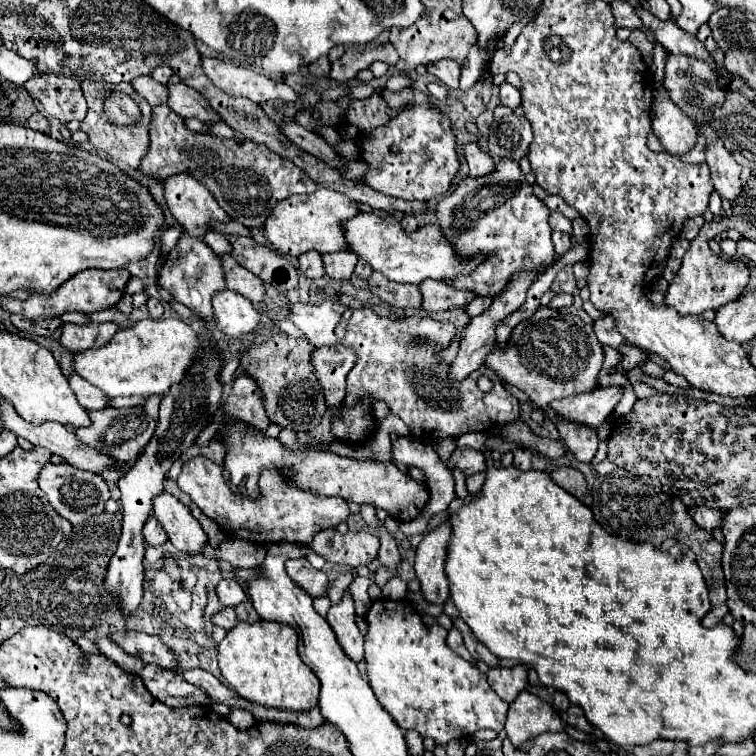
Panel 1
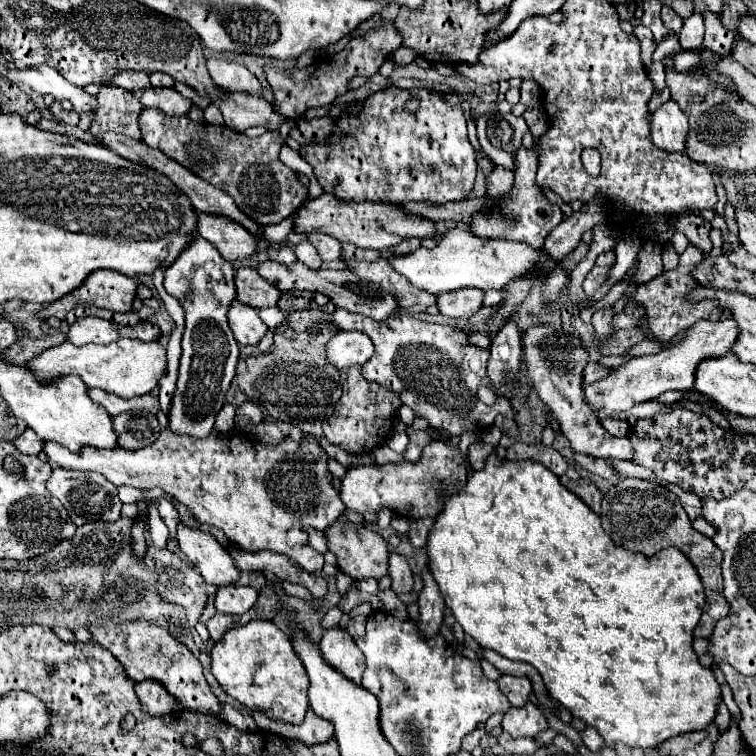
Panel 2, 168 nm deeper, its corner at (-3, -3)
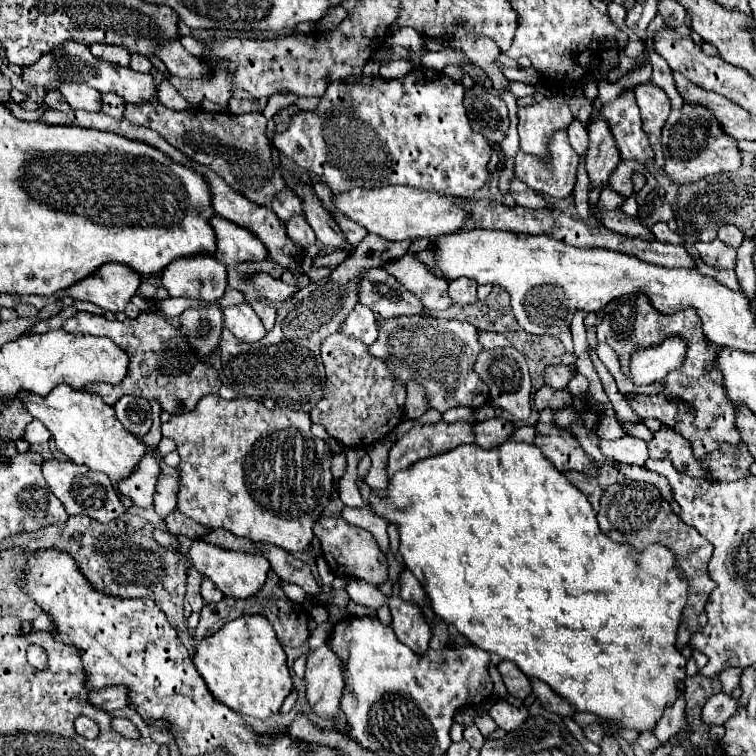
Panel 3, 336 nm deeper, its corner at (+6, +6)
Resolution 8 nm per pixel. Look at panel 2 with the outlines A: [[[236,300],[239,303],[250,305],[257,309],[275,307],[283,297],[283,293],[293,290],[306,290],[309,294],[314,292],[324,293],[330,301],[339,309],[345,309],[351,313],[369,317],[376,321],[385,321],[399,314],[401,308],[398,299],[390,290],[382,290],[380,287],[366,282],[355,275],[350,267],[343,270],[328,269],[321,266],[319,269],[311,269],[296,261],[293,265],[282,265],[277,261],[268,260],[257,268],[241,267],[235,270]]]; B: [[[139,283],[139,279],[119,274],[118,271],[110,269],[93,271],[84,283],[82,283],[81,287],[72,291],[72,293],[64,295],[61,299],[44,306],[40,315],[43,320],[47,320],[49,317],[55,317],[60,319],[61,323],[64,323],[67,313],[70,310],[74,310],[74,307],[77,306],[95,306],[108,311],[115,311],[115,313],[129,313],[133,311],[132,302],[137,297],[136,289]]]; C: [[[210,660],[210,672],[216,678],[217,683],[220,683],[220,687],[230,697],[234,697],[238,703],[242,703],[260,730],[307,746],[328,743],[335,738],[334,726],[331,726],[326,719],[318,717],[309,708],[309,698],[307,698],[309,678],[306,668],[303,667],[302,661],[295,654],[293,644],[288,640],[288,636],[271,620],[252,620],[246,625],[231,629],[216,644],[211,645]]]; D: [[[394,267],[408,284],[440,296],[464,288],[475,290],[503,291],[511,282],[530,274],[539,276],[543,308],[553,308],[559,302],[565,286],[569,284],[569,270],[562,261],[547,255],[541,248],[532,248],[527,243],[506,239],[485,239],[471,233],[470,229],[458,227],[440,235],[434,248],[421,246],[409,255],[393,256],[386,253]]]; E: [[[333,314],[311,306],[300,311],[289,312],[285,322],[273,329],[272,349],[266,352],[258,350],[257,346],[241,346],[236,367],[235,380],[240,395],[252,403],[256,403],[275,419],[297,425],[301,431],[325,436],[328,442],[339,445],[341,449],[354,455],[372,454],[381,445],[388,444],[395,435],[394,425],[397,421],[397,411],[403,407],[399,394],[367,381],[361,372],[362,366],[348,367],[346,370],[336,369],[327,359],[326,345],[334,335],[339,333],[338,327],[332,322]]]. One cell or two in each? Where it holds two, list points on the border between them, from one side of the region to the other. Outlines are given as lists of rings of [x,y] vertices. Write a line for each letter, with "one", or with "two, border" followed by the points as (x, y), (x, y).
A: two, border (257, 268), (257, 272), (282, 293)
B: one
C: two, border (308, 707), (303, 719), (298, 723), (270, 718), (260, 711), (252, 711), (250, 713)
D: one
E: two, border (339, 370), (341, 394), (335, 402), (331, 413), (322, 424), (323, 435)

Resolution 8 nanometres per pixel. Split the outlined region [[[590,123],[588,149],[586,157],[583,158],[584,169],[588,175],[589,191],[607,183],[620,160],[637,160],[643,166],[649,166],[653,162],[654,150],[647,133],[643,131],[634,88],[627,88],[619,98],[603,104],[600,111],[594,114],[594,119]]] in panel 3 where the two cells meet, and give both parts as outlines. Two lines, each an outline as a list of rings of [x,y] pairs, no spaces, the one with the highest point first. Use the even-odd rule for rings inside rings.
[[[627,88],[619,98],[603,104],[600,115],[607,121],[620,160],[637,160],[643,166],[653,162],[654,150],[643,131],[634,88]]]
[[[600,111],[594,114],[594,119],[588,127],[588,149],[584,157],[584,169],[587,171],[589,191],[593,188],[599,188],[601,184],[608,182],[611,173],[619,164],[620,157],[614,139],[610,133],[607,121],[600,115]]]

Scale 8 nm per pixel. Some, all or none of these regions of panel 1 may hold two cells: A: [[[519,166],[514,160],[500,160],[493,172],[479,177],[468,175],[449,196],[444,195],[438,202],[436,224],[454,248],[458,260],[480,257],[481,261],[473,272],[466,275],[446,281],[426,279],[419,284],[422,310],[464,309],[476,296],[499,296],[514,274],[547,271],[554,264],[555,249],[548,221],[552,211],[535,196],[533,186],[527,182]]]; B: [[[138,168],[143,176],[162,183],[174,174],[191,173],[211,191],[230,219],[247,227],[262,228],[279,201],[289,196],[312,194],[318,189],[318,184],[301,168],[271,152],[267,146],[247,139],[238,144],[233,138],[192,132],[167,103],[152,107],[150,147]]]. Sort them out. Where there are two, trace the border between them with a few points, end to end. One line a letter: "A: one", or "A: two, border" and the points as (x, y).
A: two, border (444, 283), (455, 288), (465, 288), (475, 296)
B: one

